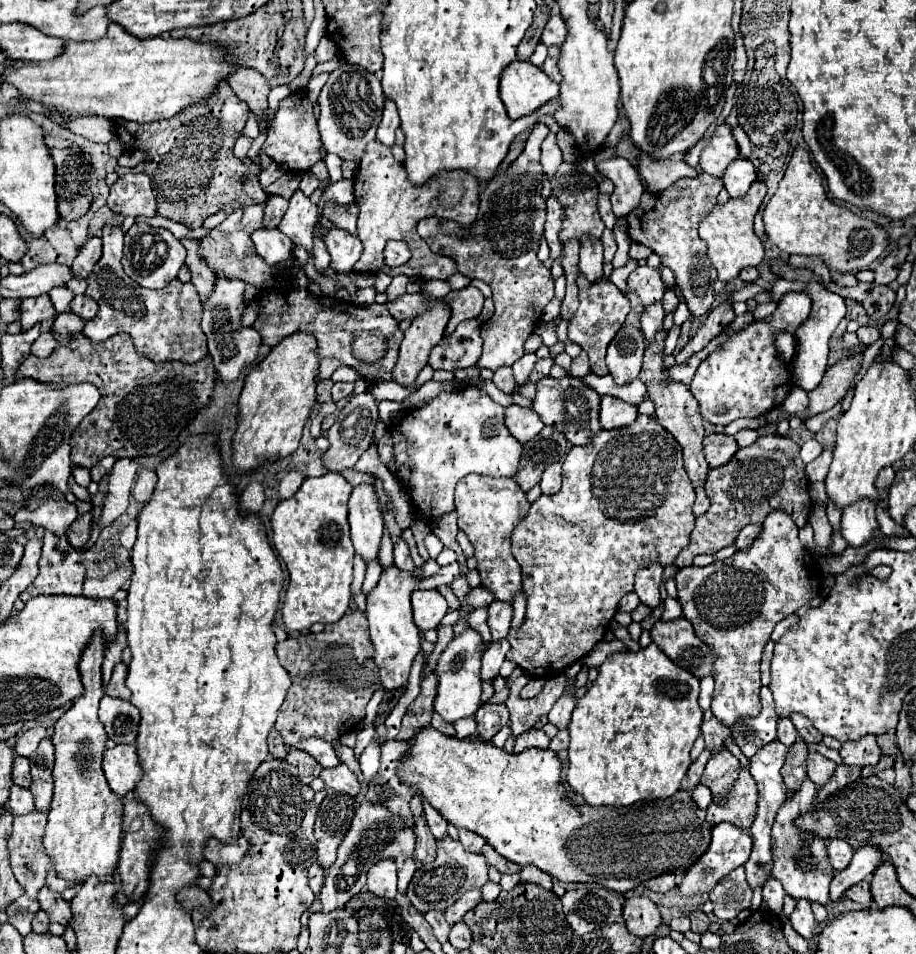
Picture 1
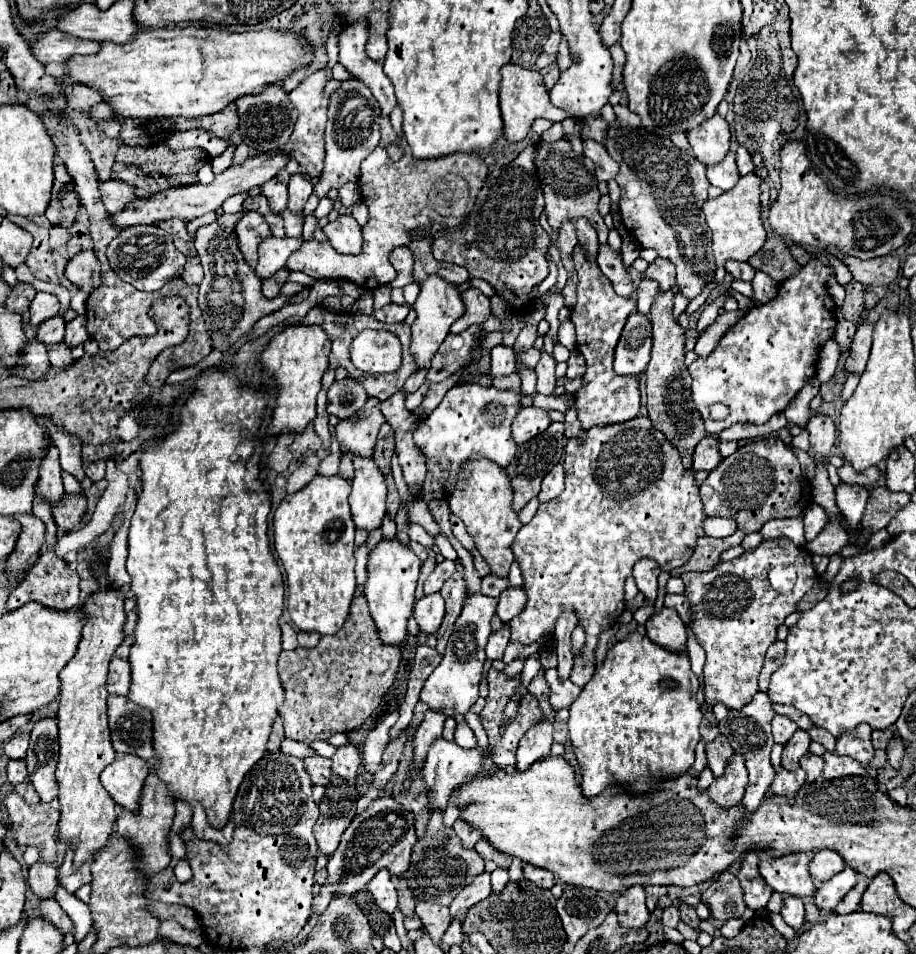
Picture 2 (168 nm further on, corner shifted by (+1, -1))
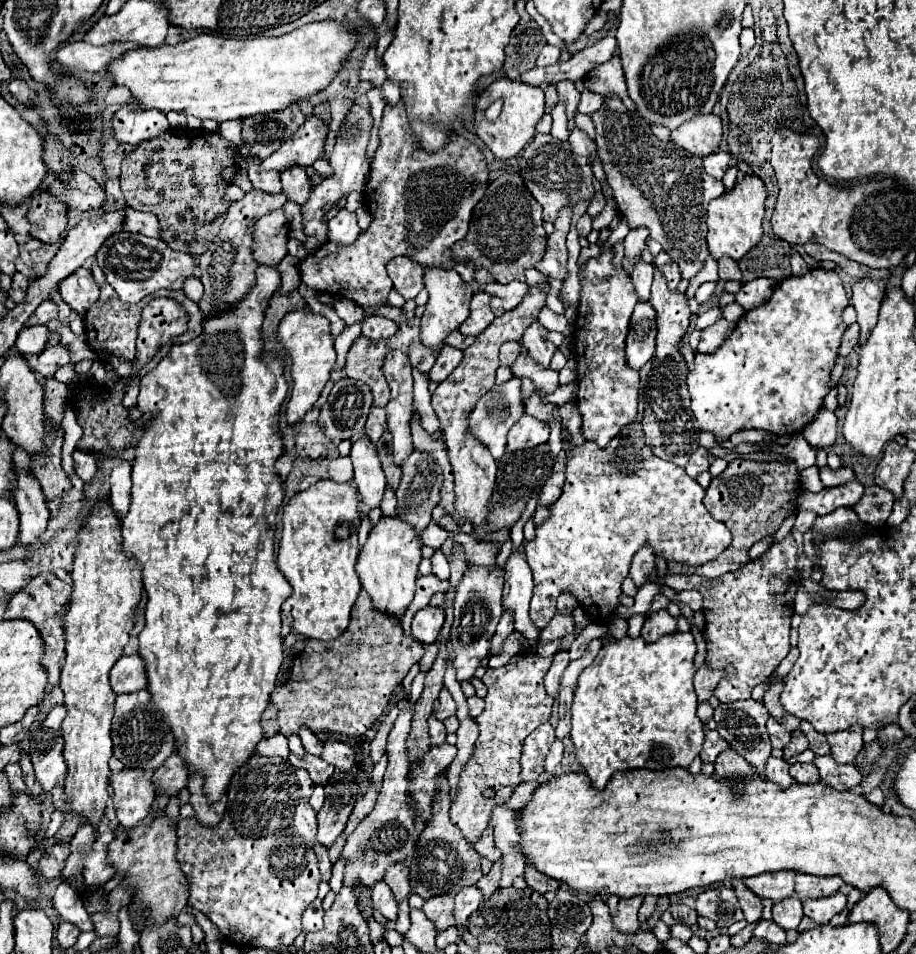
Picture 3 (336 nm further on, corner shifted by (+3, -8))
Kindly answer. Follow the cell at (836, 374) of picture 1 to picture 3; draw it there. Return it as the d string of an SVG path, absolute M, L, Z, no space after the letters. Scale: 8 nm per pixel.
M858 279L852 287L850 303L858 315L858 325L860 325L858 345L860 347L868 341L868 337L878 321L880 301L884 297L884 287L886 287L886 281L882 281L882 279Z

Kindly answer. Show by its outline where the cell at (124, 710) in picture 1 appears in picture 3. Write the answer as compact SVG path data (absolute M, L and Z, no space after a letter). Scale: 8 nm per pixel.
M142 689L138 693L118 695L112 717L112 741L114 757L120 759L126 767L136 767L144 771L158 769L174 751L174 737L166 727L158 709L150 707L150 695Z

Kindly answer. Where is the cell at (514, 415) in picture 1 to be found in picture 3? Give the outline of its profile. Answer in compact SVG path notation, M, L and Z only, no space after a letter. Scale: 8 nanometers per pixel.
M524 415L508 433L508 451L530 449L540 443L546 443L550 427L532 415Z

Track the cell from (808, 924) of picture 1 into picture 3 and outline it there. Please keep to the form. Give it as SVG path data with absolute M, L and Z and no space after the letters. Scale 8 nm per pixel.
M790 897L784 901L774 903L772 909L774 921L782 927L782 929L798 929L804 913L802 913L802 901L798 897Z

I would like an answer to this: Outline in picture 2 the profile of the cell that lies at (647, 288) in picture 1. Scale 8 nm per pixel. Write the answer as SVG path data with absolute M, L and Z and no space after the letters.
M656 258L648 266L644 276L656 280L660 284L660 290L670 290L676 284L676 268L672 268L672 262L664 258Z

